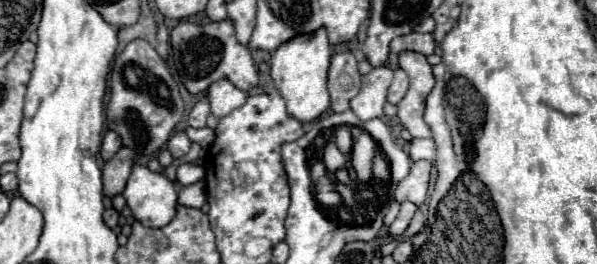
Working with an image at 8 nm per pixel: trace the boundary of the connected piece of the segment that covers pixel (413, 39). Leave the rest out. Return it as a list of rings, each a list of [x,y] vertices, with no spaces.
[[[408,33],[392,41],[392,53],[402,53],[402,51],[416,51],[422,55],[432,55],[434,53],[434,37],[430,33]]]

